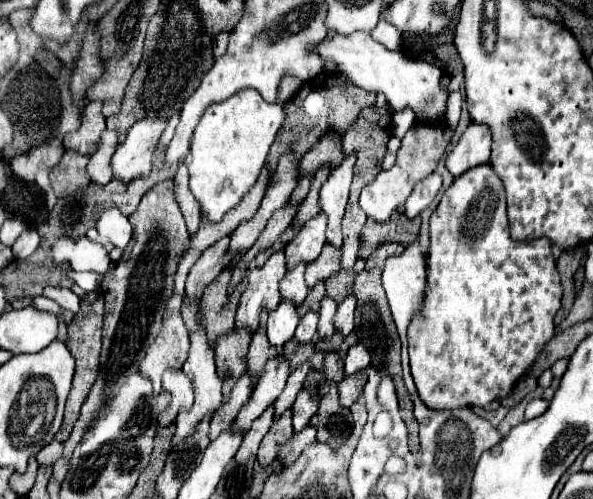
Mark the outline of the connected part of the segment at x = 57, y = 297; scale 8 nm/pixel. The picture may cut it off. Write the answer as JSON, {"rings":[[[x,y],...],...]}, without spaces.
{"rings":[[[47,286],[47,288],[43,290],[43,296],[59,302],[61,306],[69,308],[71,312],[77,312],[77,310],[79,310],[79,296],[75,296],[75,294],[73,294],[71,290],[67,290],[67,288],[51,288],[51,286]]]}

